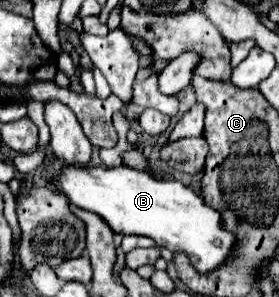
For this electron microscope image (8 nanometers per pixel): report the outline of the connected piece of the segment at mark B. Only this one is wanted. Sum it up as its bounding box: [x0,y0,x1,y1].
[50,165,234,273]

